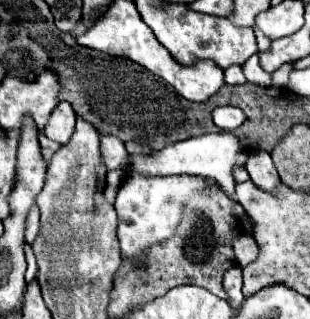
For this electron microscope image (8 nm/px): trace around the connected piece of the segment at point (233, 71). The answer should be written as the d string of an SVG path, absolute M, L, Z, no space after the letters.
M230 66L228 70L224 70L224 82L230 84L230 86L246 82L246 78L244 78L244 74L242 74L242 68L240 68L240 66Z

